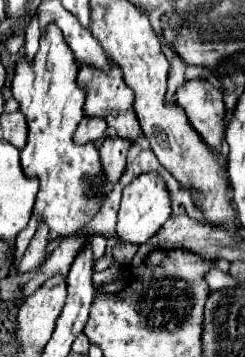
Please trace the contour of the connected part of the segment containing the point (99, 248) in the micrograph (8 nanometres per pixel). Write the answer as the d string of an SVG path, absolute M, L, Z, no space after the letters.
M96 234L91 238L91 247L95 259L101 258L105 254L107 239L101 235Z

